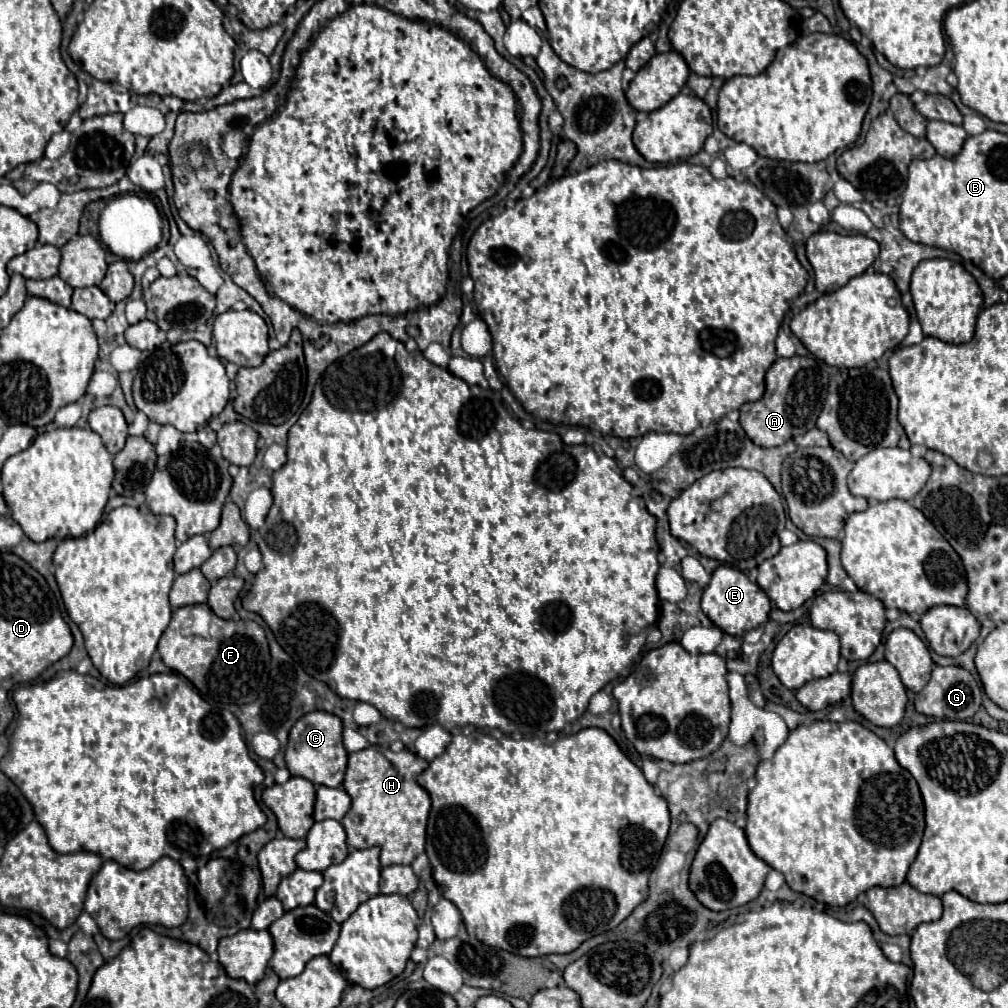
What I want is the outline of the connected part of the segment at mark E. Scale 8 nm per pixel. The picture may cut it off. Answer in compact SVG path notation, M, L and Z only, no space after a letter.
M719 566L711 574L711 582L707 584L701 600L703 612L709 616L709 620L719 626L723 632L743 638L749 630L765 624L769 620L771 602L767 594L759 588L757 582L751 582L743 572L731 568L731 566Z

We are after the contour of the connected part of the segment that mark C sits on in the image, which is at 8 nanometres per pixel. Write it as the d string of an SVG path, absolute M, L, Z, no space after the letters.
M325 710L309 712L289 732L289 744L285 750L285 762L291 776L301 776L315 786L323 784L329 788L341 786L347 770L347 750L343 746L343 722L339 716Z

